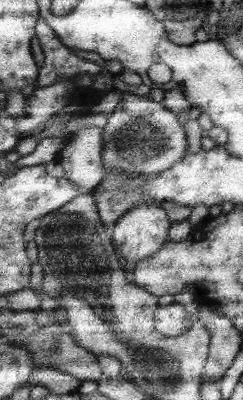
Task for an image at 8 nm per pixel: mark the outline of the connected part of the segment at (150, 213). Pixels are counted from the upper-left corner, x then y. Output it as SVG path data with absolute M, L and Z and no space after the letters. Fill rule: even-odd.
M140 205L126 213L112 233L126 265L132 269L156 257L168 245L172 225L166 209L160 205Z

